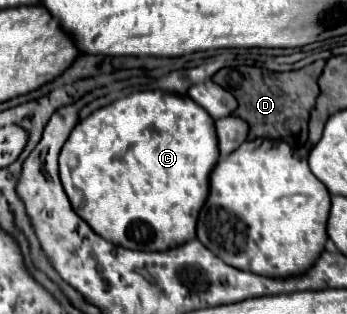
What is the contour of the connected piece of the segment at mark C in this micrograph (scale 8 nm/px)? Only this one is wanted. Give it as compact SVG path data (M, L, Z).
M147 90L147 92L135 92L131 96L115 100L113 104L99 108L85 120L81 120L61 150L59 174L61 174L61 184L65 188L65 194L73 206L73 210L91 226L91 230L95 230L95 234L113 242L115 246L123 246L129 250L161 252L161 250L175 248L183 242L195 238L197 218L209 196L209 176L211 176L211 170L215 168L217 160L219 160L219 146L217 146L217 134L215 134L215 120L199 104L195 104L189 96L179 96L179 94L171 94L171 92L163 92L163 90Z

